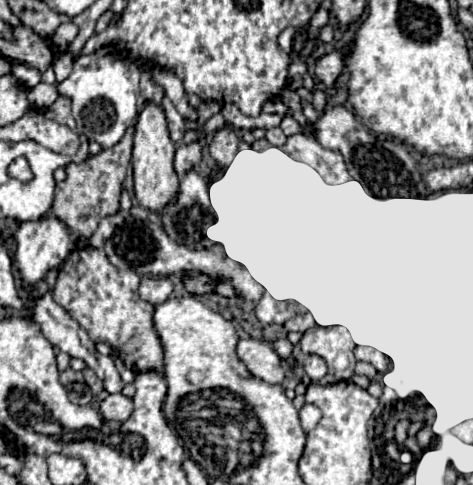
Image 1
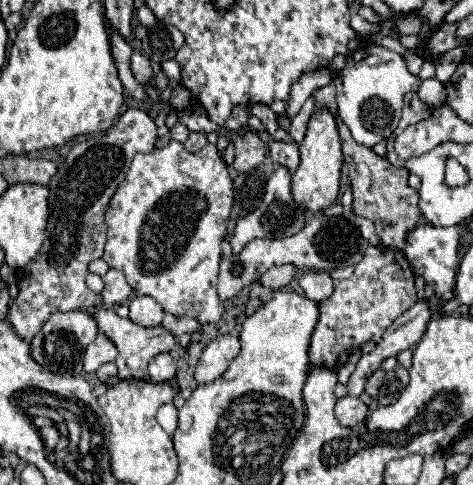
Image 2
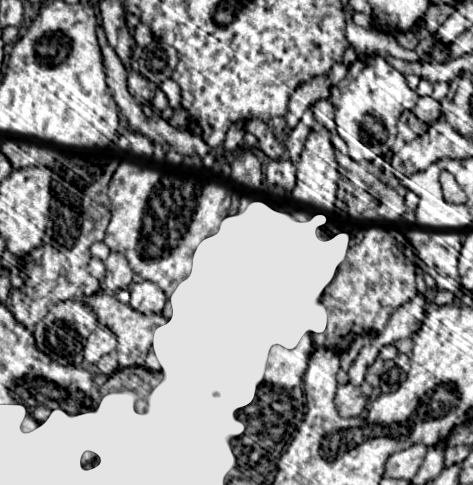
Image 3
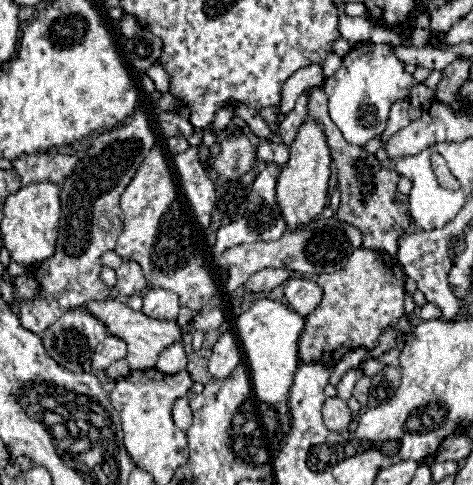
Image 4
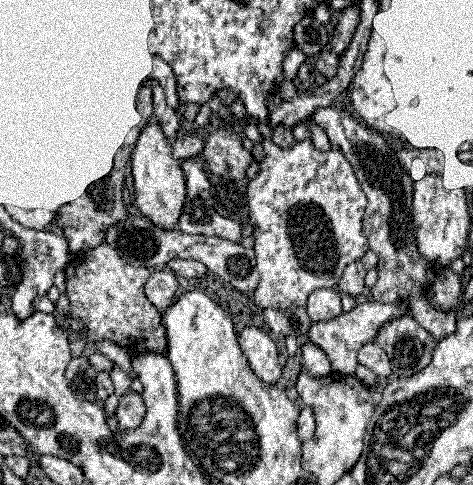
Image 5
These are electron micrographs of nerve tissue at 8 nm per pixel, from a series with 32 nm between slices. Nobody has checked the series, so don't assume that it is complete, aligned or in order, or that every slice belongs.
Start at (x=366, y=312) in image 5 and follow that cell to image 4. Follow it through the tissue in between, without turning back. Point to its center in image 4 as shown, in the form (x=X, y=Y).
(x=147, y=338)

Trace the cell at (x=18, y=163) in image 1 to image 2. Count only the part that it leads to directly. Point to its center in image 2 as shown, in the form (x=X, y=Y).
(x=455, y=176)

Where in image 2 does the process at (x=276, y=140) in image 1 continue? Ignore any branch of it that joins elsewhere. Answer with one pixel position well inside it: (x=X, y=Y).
(x=195, y=143)

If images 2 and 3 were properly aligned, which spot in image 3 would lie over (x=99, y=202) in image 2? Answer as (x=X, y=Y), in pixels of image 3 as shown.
(x=102, y=181)

